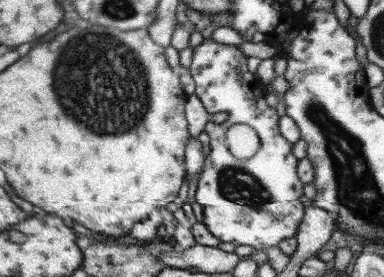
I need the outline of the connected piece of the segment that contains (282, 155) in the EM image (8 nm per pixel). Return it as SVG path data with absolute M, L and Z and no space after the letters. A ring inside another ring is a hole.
M209 37L192 49L189 73L196 84L194 93L211 116L204 131L211 139L209 155L195 196L203 207L202 223L220 242L247 244L255 252L265 252L265 248L296 236L306 210L299 200L304 196L304 184L297 173L299 160L292 152L294 144L281 135L277 108L265 101L267 85L247 69L248 56L239 47ZM239 123L251 126L261 139L259 150L249 160L237 160L224 145L228 128Z

